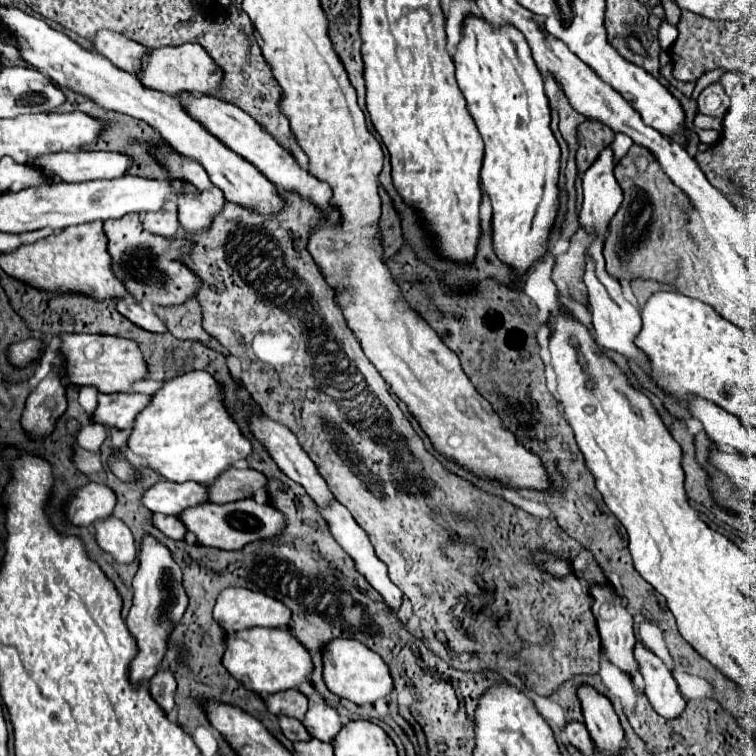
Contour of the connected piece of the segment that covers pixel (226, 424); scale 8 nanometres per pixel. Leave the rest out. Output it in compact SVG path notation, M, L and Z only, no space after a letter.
M191 371L165 381L163 387L151 397L151 403L135 419L129 435L129 449L141 455L149 463L149 467L157 469L159 475L169 481L197 481L211 485L225 469L233 465L233 461L247 459L253 447L251 439L241 433L239 423L227 411L225 387L205 371Z

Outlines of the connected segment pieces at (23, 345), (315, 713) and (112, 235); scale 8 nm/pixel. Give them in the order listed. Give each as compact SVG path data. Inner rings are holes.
M29 339L29 341L21 341L9 347L9 361L13 365L25 367L27 363L31 363L33 359L39 357L41 351L41 339Z
M329 705L309 707L309 711L303 719L303 725L311 733L311 737L315 737L319 741L333 741L343 727L339 713Z
M137 213L125 215L121 219L105 221L105 235L109 239L109 255L111 255L111 271L123 281L127 295L145 305L181 305L191 299L199 291L199 275L187 265L183 265L181 257L191 253L191 245L187 241L173 241L161 235L147 233Z

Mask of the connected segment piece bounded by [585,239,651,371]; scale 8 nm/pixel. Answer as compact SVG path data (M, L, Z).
M597 239L591 249L589 249L589 257L587 257L587 269L585 269L585 285L589 289L589 303L591 303L591 313L593 313L593 327L597 333L597 343L603 349L613 349L617 353L621 353L623 357L635 361L643 371L649 371L649 361L647 357L635 347L633 339L641 329L641 317L639 311L623 297L619 281L609 275L605 271L605 259L603 259L603 241Z

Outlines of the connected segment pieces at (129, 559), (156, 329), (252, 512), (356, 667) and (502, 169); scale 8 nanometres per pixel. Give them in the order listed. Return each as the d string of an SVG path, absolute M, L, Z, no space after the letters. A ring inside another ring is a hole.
M109 517L95 525L97 543L117 563L133 563L137 559L137 547L131 529L117 517Z
M121 299L117 303L117 311L121 315L125 315L131 323L147 329L147 331L153 331L153 333L165 333L167 331L167 325L163 325L163 321L147 307L135 303L135 301L129 301L129 299Z
M241 499L225 505L203 503L203 505L185 509L179 517L185 523L185 527L197 535L201 545L219 547L225 551L237 551L249 545L251 541L279 537L279 533L283 533L283 513L279 513L279 509L275 509L269 503L259 505L253 499Z
M335 639L323 649L323 679L327 687L339 697L353 701L355 705L373 705L379 699L387 699L393 691L393 677L385 661L363 643L353 639Z
M469 13L461 25L461 41L457 43L455 73L461 93L465 95L469 113L485 143L485 157L481 169L481 181L491 197L493 205L493 245L501 261L509 263L517 273L525 273L547 249L549 227L553 225L559 205L559 145L553 137L549 123L549 101L543 89L541 73L533 61L527 39L513 25L491 25L485 17Z

